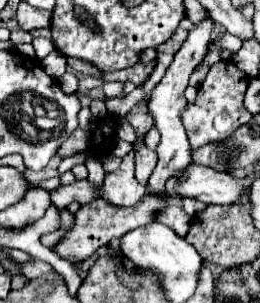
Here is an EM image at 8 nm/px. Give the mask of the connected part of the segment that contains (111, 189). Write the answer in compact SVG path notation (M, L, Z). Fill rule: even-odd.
M130 152L118 170L106 174L102 198L112 206L134 206L146 194L146 186L134 178L134 152Z

